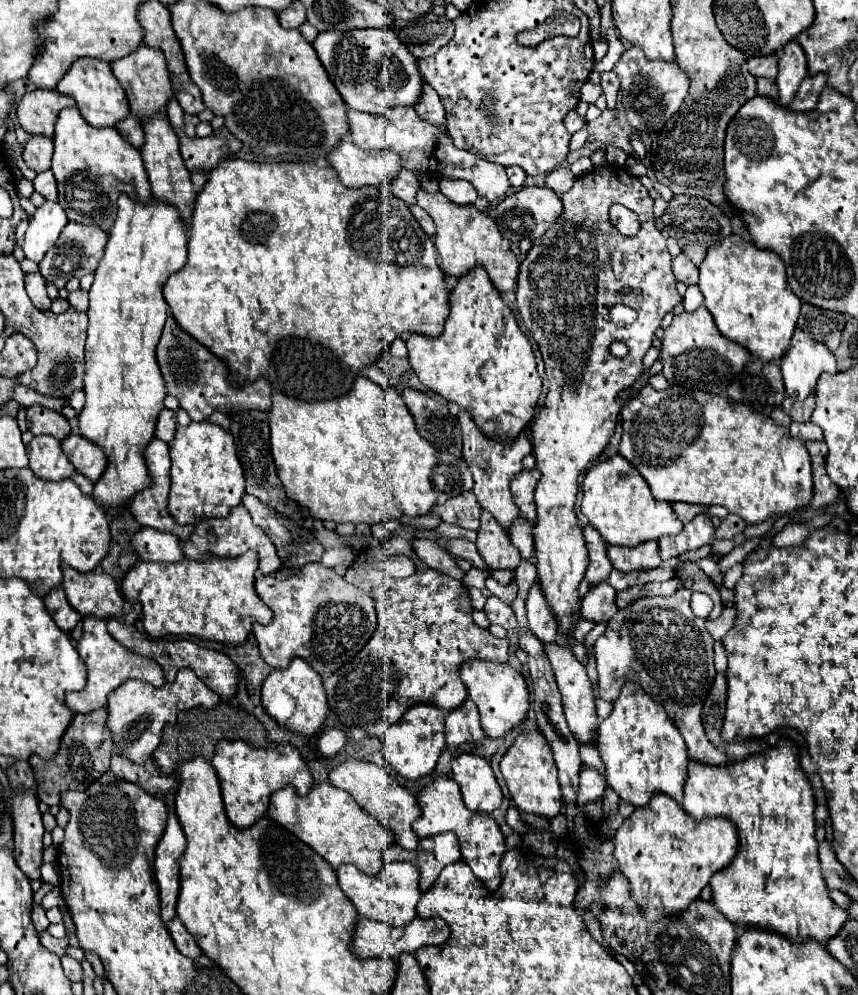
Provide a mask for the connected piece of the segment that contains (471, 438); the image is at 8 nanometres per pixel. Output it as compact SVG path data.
M463 409L459 411L457 419L461 423L461 433L463 433L463 459L469 465L473 479L475 479L473 493L475 493L479 505L483 509L487 509L499 521L499 525L503 525L507 529L519 515L519 509L517 509L517 505L513 503L513 497L511 497L509 483L523 469L523 465L521 465L523 457L533 451L531 441L527 437L527 433L521 433L519 437L515 437L515 441L487 439L487 437L483 437L483 431L477 429L475 421L471 421L471 415Z

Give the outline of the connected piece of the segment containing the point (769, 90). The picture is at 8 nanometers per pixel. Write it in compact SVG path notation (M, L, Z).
M759 77L759 81L757 81L757 93L759 95L767 95L767 97L779 101L779 93L775 89L775 81L763 81L763 77Z

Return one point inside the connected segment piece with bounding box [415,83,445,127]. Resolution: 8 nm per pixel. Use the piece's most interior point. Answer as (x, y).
(430, 108)

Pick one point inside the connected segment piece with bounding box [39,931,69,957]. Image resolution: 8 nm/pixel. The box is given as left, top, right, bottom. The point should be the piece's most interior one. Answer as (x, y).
(57, 946)

